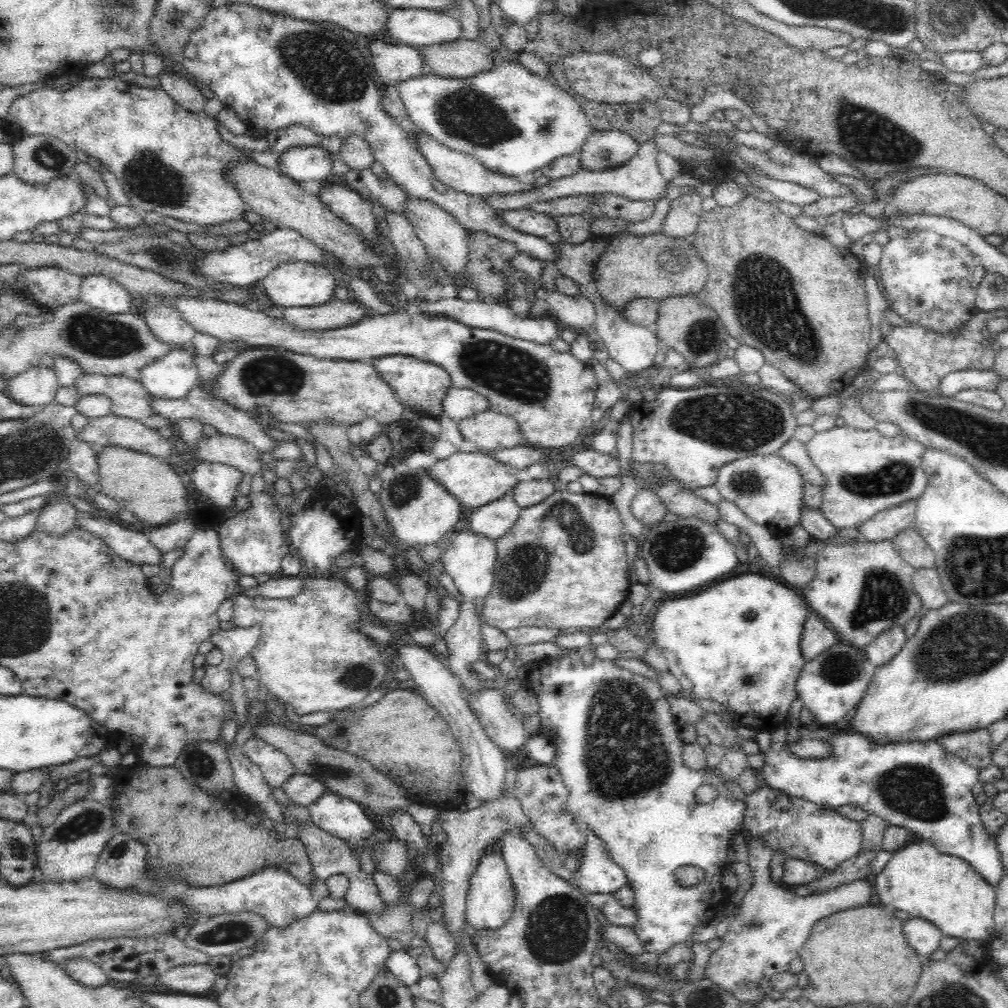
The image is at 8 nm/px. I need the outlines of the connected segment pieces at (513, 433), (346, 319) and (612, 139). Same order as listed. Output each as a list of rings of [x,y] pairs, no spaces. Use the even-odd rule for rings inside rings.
[[[486,409],[457,423],[467,445],[482,453],[522,445],[522,433],[513,418]]]
[[[334,297],[330,302],[318,306],[279,308],[282,312],[281,317],[296,330],[302,332],[320,332],[350,326],[356,324],[362,316],[370,314],[370,312],[364,314],[368,309],[353,298],[344,302]]]
[[[594,130],[580,151],[583,169],[604,171],[617,168],[636,157],[641,146],[620,130]]]

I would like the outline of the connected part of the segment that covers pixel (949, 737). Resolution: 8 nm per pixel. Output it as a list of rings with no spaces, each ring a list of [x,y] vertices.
[[[986,728],[942,734],[936,739],[946,751],[963,758],[970,766],[981,769],[992,763],[990,735]]]

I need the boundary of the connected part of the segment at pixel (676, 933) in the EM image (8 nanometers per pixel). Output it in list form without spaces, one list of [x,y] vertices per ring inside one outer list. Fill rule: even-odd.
[[[575,655],[570,657],[565,656],[560,658],[560,660],[549,660],[534,664],[532,670],[538,670],[538,672],[540,672],[540,682],[542,682],[544,690],[546,690],[546,693],[543,695],[544,698],[538,698],[537,700],[539,702],[539,713],[542,720],[542,725],[538,734],[544,736],[554,744],[555,755],[552,757],[550,764],[554,765],[559,770],[563,783],[569,792],[566,809],[568,809],[570,814],[584,820],[589,827],[589,832],[593,832],[602,839],[612,860],[618,866],[621,866],[624,873],[626,873],[627,885],[630,886],[634,893],[634,902],[632,903],[631,909],[636,915],[636,920],[631,927],[634,934],[638,937],[640,944],[642,944],[642,948],[644,948],[646,952],[664,955],[670,948],[678,949],[679,944],[690,945],[694,930],[696,930],[698,926],[711,923],[714,918],[722,915],[725,911],[724,907],[731,902],[730,896],[732,891],[722,886],[721,880],[722,874],[724,874],[726,868],[731,865],[728,854],[734,834],[742,829],[746,803],[735,798],[730,792],[730,789],[721,780],[720,775],[714,773],[714,770],[692,770],[686,766],[683,759],[685,742],[680,737],[681,726],[672,714],[668,701],[661,693],[659,685],[655,682],[639,674],[632,674],[622,667],[616,667],[610,660],[602,661],[595,658],[592,666],[585,666],[581,662],[580,657]],[[704,784],[709,784],[718,791],[716,799],[708,804],[700,804],[694,800],[694,792],[696,792],[696,789],[700,788],[700,786],[704,786]],[[684,864],[692,864],[692,866],[698,866],[704,869],[706,878],[698,885],[691,887],[678,885],[674,877],[674,872],[679,866],[684,866]]]

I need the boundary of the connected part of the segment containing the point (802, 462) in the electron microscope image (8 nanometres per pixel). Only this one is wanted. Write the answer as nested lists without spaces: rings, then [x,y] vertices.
[[[792,436],[782,444],[777,454],[792,466],[795,466],[803,476],[803,480],[816,485],[818,488],[823,488],[825,478],[812,462],[804,443]]]

